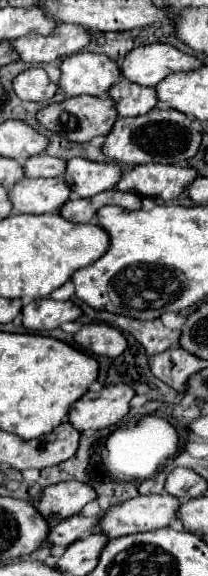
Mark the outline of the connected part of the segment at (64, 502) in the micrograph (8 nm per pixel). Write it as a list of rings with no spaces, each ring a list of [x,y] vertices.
[[[59,482],[43,490],[43,496],[37,504],[37,512],[43,518],[65,520],[73,514],[79,514],[79,510],[95,498],[95,490],[83,482]]]

